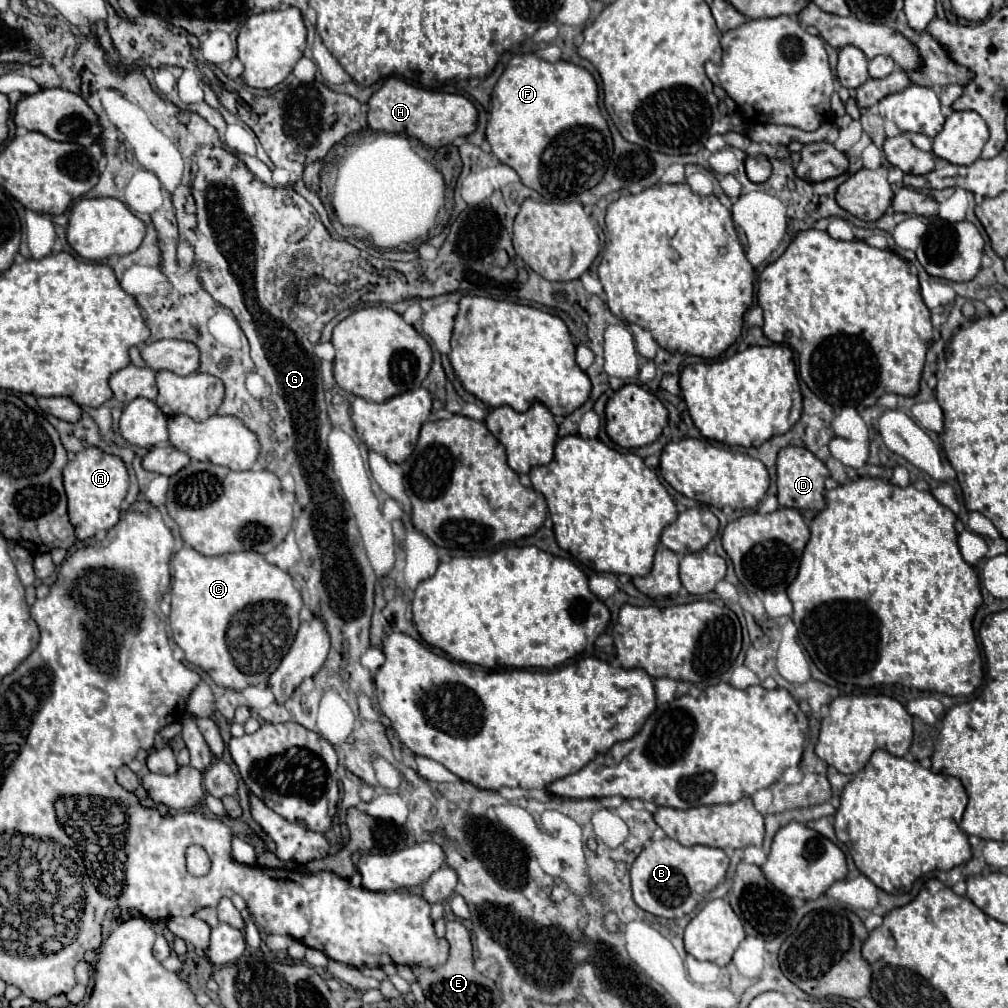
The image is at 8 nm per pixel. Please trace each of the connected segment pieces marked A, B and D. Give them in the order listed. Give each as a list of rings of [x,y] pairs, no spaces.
[[[86,447],[64,467],[64,489],[68,495],[70,523],[76,527],[76,537],[82,541],[118,523],[120,505],[128,493],[128,471],[120,457],[108,455],[98,447]]]
[[[664,837],[660,841],[652,841],[650,847],[644,847],[630,867],[634,901],[640,909],[658,917],[684,917],[692,913],[698,903],[702,903],[704,895],[710,893],[724,879],[726,871],[728,857],[722,849],[706,845],[686,847],[680,845],[676,839]]]
[[[786,447],[778,453],[778,501],[780,507],[794,507],[794,509],[824,509],[826,501],[826,489],[824,489],[824,481],[828,477],[828,469],[826,465],[804,447]]]

